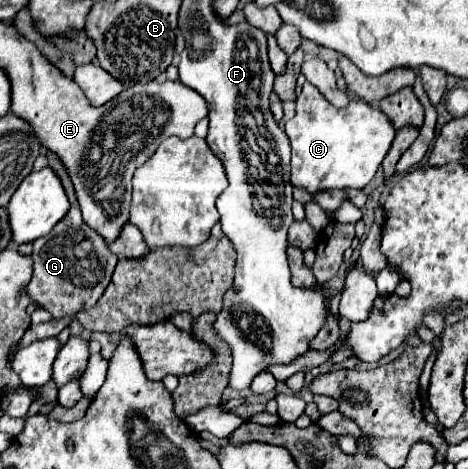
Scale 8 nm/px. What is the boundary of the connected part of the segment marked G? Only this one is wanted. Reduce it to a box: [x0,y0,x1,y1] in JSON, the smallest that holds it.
[28,207,118,319]

